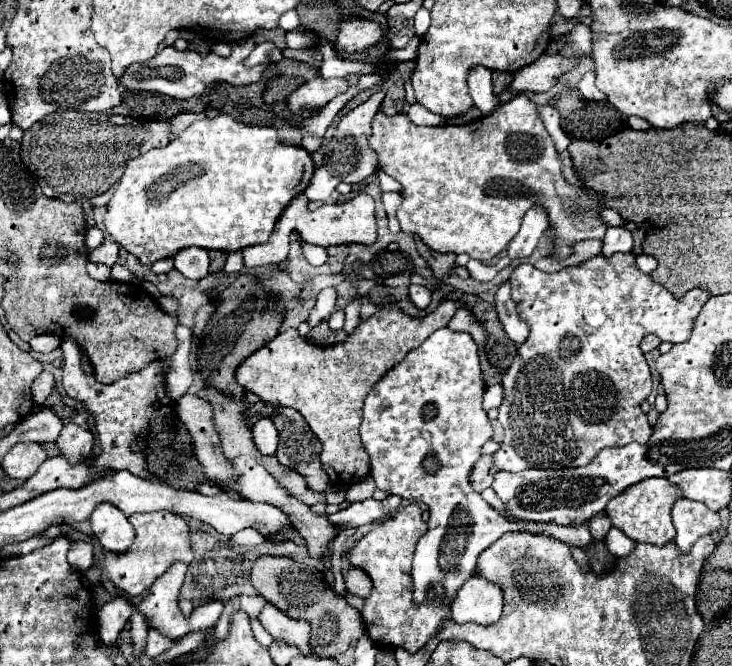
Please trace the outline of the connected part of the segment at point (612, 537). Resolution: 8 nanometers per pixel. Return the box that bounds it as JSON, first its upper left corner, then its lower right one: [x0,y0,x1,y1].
[604,528,634,556]

